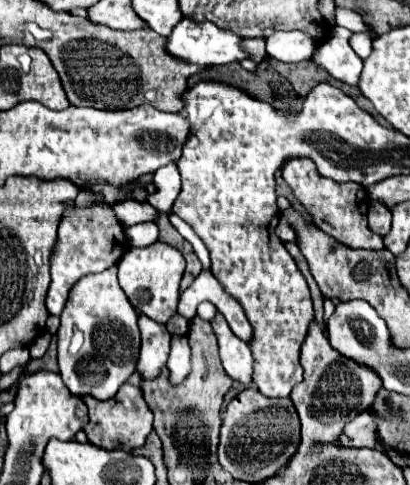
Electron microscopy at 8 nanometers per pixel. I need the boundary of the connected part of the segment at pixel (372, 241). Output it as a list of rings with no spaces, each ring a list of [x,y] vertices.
[[[290,159],[282,169],[284,181],[292,187],[296,199],[306,207],[314,225],[318,225],[324,233],[332,235],[336,241],[352,247],[352,249],[384,249],[382,237],[368,229],[366,221],[366,189],[358,183],[338,183],[318,175],[312,159]]]

